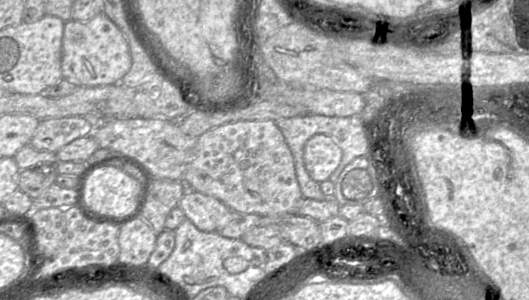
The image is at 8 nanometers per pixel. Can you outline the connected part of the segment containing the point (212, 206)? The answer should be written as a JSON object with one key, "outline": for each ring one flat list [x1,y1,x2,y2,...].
{"outline":[[187,189,178,207,187,219,204,232,219,231,230,221,231,210,225,204,195,190]]}

